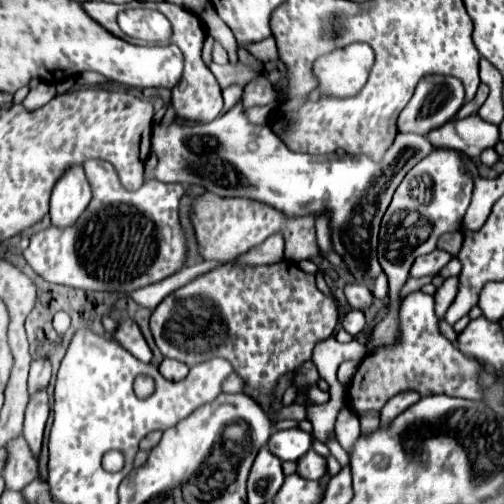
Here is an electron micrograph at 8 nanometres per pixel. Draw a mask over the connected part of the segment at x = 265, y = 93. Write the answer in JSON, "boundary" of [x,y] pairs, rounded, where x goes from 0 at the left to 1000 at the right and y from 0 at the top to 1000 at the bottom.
{"boundary":[[[528,149],[504,153],[504,157],[484,173],[484,188],[480,188],[484,220],[492,220],[496,212],[544,204],[544,200],[548,200],[548,181],[544,181],[544,169],[532,161]]]}

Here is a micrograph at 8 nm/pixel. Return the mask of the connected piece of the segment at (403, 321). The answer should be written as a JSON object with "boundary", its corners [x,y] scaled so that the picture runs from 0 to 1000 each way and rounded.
{"boundary":[[[821,577],[806,585],[794,601],[794,677],[778,685],[778,692],[746,692],[742,700],[730,700],[726,712],[710,724],[698,764],[690,772],[690,808],[718,827],[726,819],[754,819],[754,812],[766,804],[766,796],[798,776],[825,776],[829,784],[889,784],[889,788],[913,788],[913,792],[937,792],[937,796],[956,796],[960,792],[960,764],[952,760],[952,744],[964,728],[937,712],[925,708],[921,700],[909,696],[873,657],[869,657],[869,629],[861,621],[861,589],[845,585],[837,577]]]}

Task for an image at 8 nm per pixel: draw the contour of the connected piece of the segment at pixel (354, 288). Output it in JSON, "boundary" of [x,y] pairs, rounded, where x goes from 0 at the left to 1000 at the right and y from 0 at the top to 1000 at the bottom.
{"boundary":[[[690,562],[690,565],[683,565],[683,585],[687,585],[690,601],[698,609],[706,609],[706,613],[734,609],[738,593],[742,593],[722,562]]]}

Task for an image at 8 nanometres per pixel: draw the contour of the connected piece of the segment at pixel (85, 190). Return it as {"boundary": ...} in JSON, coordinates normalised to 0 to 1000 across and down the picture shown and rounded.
{"boundary":[[[139,331],[123,355],[111,363],[99,395],[99,438],[115,454],[147,446],[151,431],[167,423],[179,403],[179,363],[167,347],[167,335]]]}

